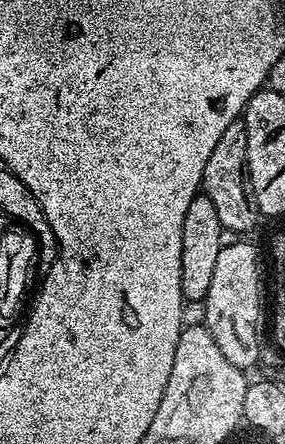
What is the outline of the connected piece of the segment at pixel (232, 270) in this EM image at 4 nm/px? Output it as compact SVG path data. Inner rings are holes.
M223 243L204 307L204 326L212 334L214 344L220 346L220 354L232 366L250 370L262 352L262 268L252 245Z

